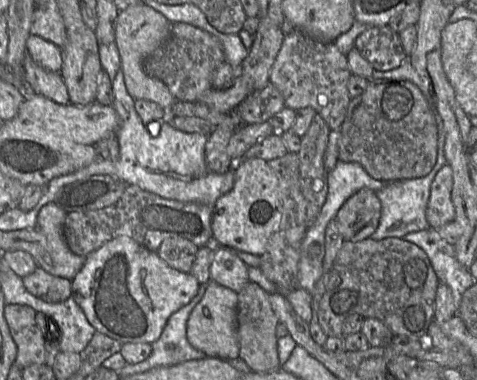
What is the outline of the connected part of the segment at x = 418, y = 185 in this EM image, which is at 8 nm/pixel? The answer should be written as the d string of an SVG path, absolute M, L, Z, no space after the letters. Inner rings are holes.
M434 113L438 126L438 163L425 176L402 179L387 182L381 189L375 191L381 202L381 215L379 225L376 231L370 236L374 240L380 240L388 237L403 238L406 234L421 230L427 230L429 224L426 219L426 207L430 196L431 184L437 172L447 164L444 154L443 144L443 125L441 118Z

